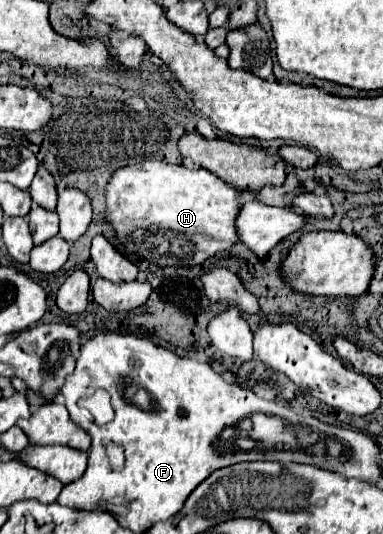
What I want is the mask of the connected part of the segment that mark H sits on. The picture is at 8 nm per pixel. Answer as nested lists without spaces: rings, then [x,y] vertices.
[[[145,160],[139,164],[123,166],[115,170],[105,186],[107,198],[107,222],[115,230],[117,242],[127,254],[149,260],[157,266],[199,266],[217,252],[229,250],[237,242],[235,218],[239,214],[239,204],[235,200],[237,190],[213,172],[205,168],[191,170],[183,164],[167,164],[159,160]]]

